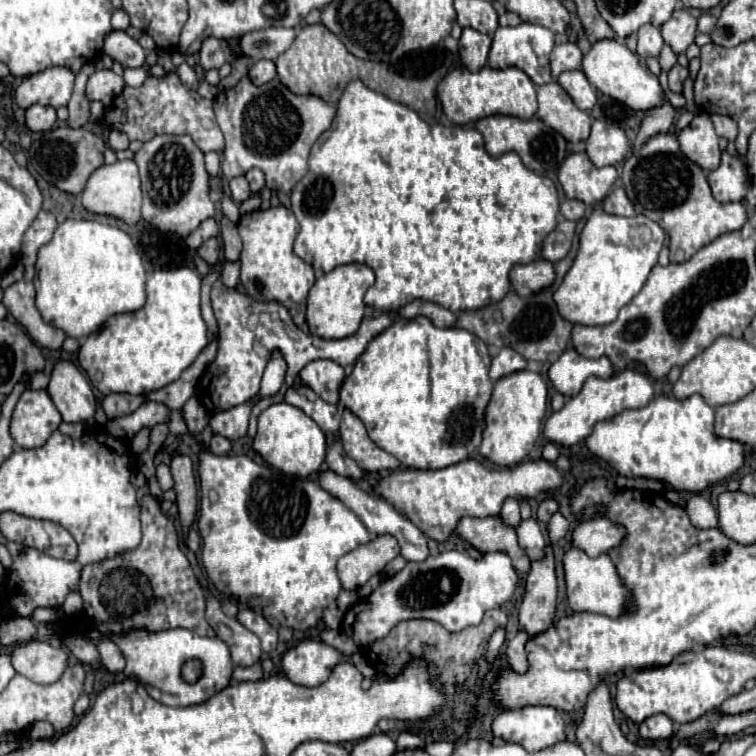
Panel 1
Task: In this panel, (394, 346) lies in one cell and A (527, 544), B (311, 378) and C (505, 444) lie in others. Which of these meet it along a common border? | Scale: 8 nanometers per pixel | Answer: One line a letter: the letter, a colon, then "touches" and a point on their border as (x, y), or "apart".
A: apart
B: touches (340, 388)
C: touches (483, 419)

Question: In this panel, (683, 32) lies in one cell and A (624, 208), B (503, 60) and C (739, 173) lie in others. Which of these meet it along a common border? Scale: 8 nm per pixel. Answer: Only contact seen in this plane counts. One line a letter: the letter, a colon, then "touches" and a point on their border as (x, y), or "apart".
A: apart
B: apart
C: apart

